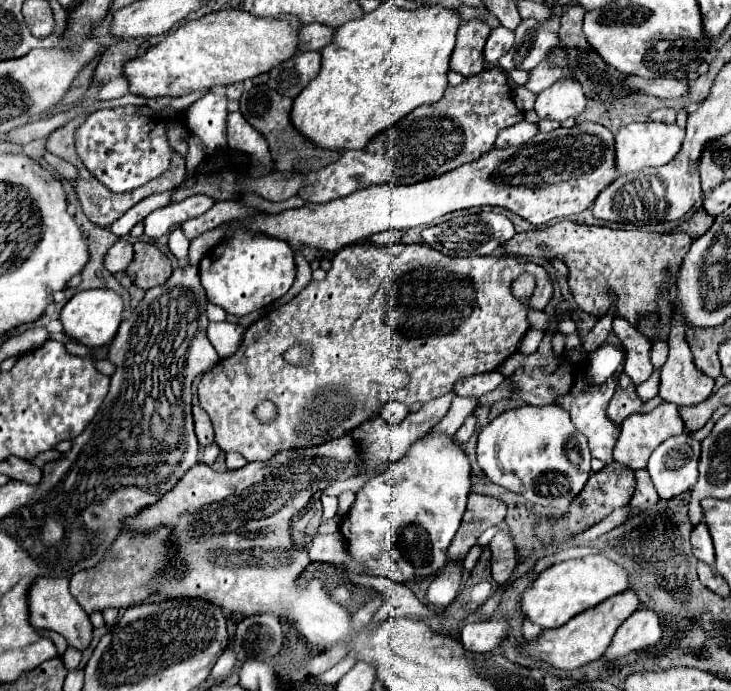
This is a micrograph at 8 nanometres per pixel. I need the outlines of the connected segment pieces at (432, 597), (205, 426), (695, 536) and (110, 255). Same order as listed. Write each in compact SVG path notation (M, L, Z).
M447 563L445 571L441 575L437 575L433 579L433 583L427 589L427 603L437 605L441 609L449 607L457 593L459 593L459 585L461 585L461 563Z
M195 405L193 407L193 419L195 419L195 435L199 439L199 445L201 447L211 445L213 443L213 427L211 427L209 415L199 405Z
M701 521L693 533L691 533L691 547L693 547L693 555L699 561L705 561L707 565L715 563L715 549L713 549L713 539L709 535L707 525Z
M119 239L111 251L107 251L107 259L105 259L105 267L111 273L117 271L125 271L129 267L129 263L133 261L133 243L127 239Z

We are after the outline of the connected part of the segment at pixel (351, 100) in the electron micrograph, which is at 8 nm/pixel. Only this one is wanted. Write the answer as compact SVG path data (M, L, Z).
M385 1L363 19L341 25L333 41L321 49L321 73L293 103L295 127L319 147L357 149L415 107L437 103L447 89L451 51L461 23L457 9L433 5L409 11Z

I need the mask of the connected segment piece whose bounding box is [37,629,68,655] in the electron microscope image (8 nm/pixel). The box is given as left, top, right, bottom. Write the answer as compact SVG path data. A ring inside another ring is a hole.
M37 629L37 631L39 631L43 637L51 639L51 641L57 645L57 649L59 649L59 655L63 655L63 653L65 653L65 649L67 649L68 644L63 636L55 631L49 631L49 629Z

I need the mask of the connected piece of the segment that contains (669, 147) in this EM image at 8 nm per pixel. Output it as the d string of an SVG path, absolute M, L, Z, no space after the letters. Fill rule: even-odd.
M631 123L617 131L615 135L615 167L619 175L627 175L631 171L639 171L643 167L659 167L667 165L681 149L685 139L685 131L677 127L677 123Z

